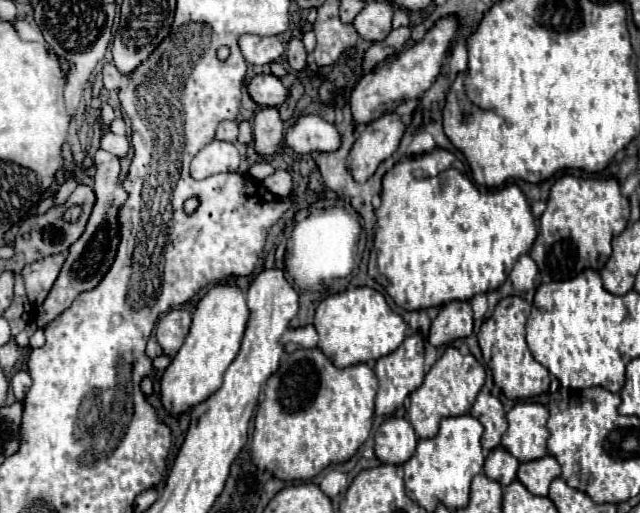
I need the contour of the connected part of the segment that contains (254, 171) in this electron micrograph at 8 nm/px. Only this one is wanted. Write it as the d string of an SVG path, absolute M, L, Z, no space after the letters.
M265 161L255 163L255 165L249 169L249 175L251 175L253 179L257 179L257 181L263 181L265 177L269 177L269 175L273 175L273 173L275 173L275 169L273 169L269 163L265 163Z

